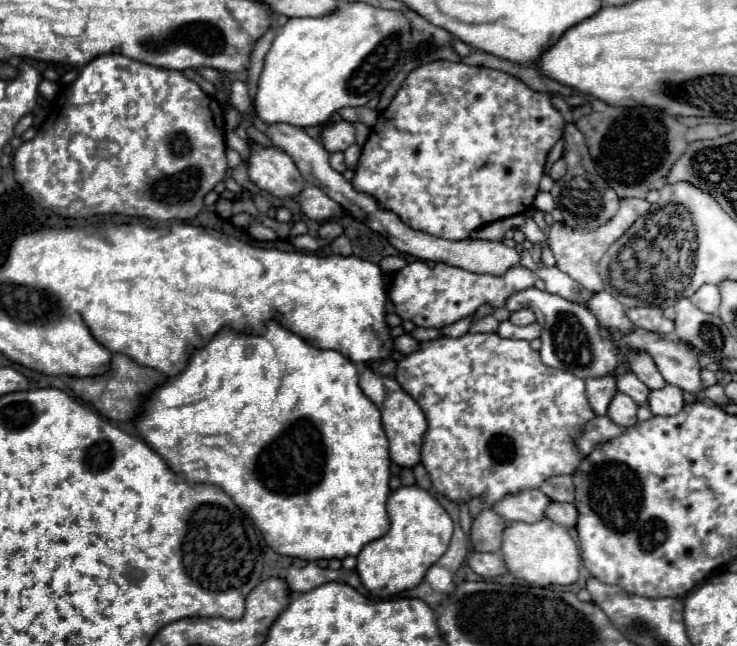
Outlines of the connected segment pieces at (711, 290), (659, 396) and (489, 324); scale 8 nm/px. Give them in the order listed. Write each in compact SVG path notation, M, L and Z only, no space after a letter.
M705 284L691 296L691 302L707 314L715 314L719 310L719 288L713 284Z
M675 386L651 390L649 394L649 408L655 416L675 416L675 412L683 410L683 404L685 404L683 390Z
M492 315L486 316L485 318L474 322L471 326L472 333L487 333L497 332L499 322L493 318Z

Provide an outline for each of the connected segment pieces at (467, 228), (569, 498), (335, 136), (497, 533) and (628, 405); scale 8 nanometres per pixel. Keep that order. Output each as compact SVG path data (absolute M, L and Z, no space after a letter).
M455 62L423 64L407 76L407 80L403 82L399 92L395 94L389 108L379 114L379 120L373 126L369 140L365 142L365 156L361 154L361 160L355 168L355 176L353 176L351 184L361 192L373 194L383 208L393 210L411 228L427 232L431 236L447 238L447 240L463 240L463 238L469 238L469 232L483 228L491 222L497 222L501 218L521 214L533 204L533 198L539 190L539 180L543 176L543 166L545 166L547 154L555 146L555 142L561 138L563 122L565 122L563 116L551 106L549 94L535 92L535 90L527 88L521 80L517 80L505 72L491 70L491 68L475 68L475 66L467 66L463 62L461 64L455 64Z
M551 476L543 482L541 492L545 492L553 502L575 502L575 486L571 476Z
M335 122L333 126L329 126L325 130L325 136L323 136L323 146L327 148L327 152L343 152L347 150L351 144L355 142L355 128L351 122Z
M483 510L471 528L471 542L475 552L499 552L507 522L493 510Z
M617 392L615 398L609 404L607 416L621 428L631 428L631 424L637 422L637 410L639 406L623 392Z

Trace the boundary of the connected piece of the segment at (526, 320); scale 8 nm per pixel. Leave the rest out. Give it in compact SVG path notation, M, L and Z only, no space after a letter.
M517 310L517 312L513 312L511 314L511 318L509 318L513 324L517 324L517 326L527 326L527 324L533 324L535 322L535 314L531 312L531 310Z

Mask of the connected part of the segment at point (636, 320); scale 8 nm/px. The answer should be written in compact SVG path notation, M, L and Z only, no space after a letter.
M627 308L625 316L633 322L635 328L659 332L665 336L673 334L673 322L665 318L659 308Z

